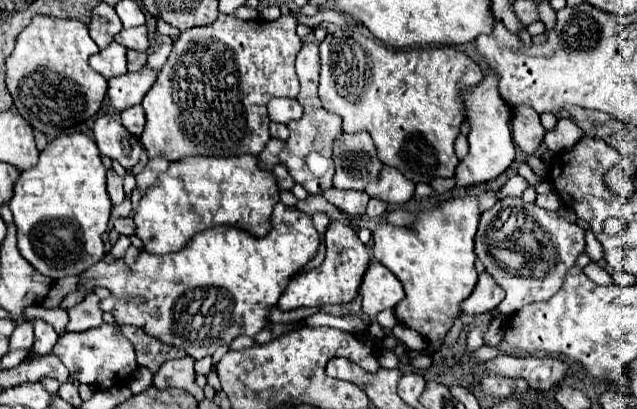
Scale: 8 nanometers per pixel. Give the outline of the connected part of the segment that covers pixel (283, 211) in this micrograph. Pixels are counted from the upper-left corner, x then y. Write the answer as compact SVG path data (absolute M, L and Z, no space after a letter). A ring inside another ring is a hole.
M278 202L271 215L271 225L270 232L262 238L250 236L242 228L214 226L210 230L198 232L188 242L188 246L184 246L178 252L172 252L172 254L148 254L146 250L140 252L134 268L126 268L124 262L106 264L104 260L100 260L90 270L84 270L82 274L78 274L80 278L78 292L88 294L88 290L106 286L118 298L116 310L112 311L118 324L140 326L146 330L146 334L186 350L186 354L196 360L204 356L212 356L218 346L230 344L240 334L256 336L256 332L260 332L266 326L268 310L278 302L280 294L288 286L288 280L308 260L312 260L316 250L320 248L320 234L318 230L314 230L312 216L298 208L290 208ZM130 296L142 298L144 302L134 304L126 300Z

